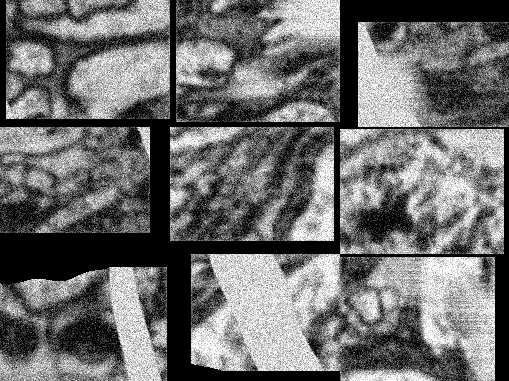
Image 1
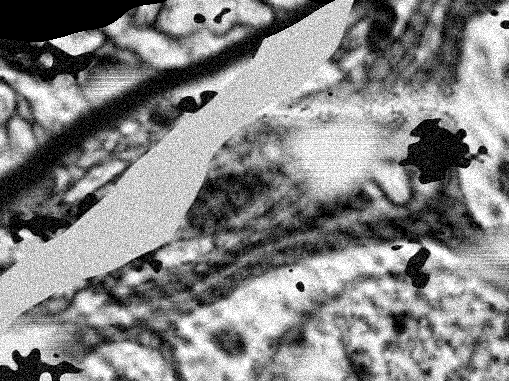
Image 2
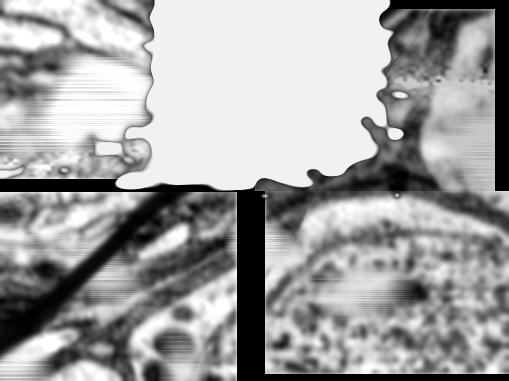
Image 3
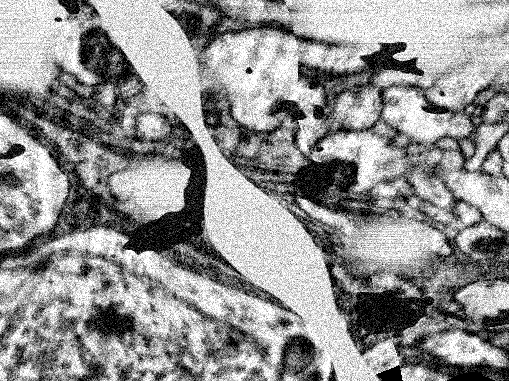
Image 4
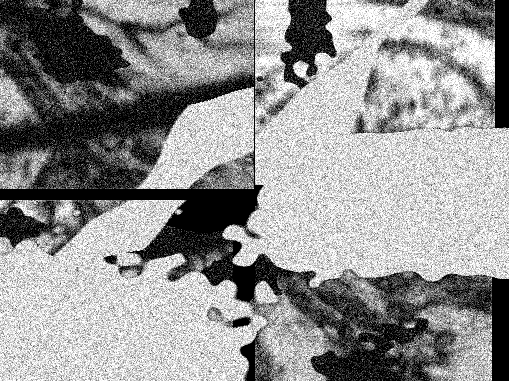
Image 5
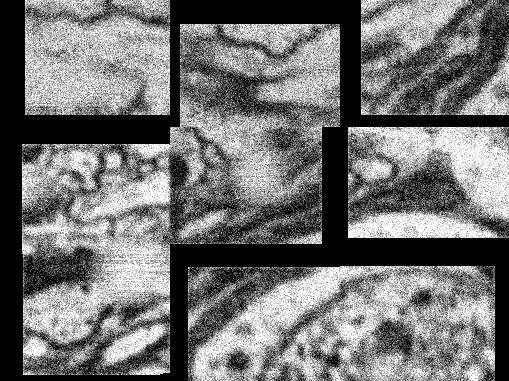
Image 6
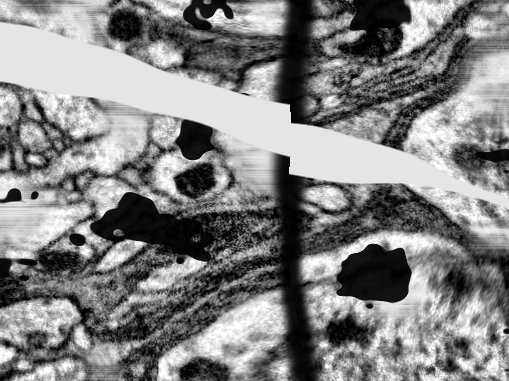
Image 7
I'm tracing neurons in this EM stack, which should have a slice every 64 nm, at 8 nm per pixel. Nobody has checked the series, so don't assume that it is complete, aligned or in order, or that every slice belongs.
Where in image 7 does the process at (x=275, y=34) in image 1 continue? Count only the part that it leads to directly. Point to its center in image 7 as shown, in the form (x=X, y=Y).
(x=162, y=278)

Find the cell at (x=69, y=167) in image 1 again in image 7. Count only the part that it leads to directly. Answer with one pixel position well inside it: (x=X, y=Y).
(x=113, y=196)

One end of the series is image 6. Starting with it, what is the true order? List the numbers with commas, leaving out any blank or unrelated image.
6, 3, 4, 7, 2, 5, 1

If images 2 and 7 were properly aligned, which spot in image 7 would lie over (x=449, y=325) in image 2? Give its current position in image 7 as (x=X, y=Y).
(x=393, y=346)

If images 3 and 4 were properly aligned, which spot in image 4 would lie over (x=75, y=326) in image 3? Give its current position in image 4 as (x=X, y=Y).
(x=413, y=333)

